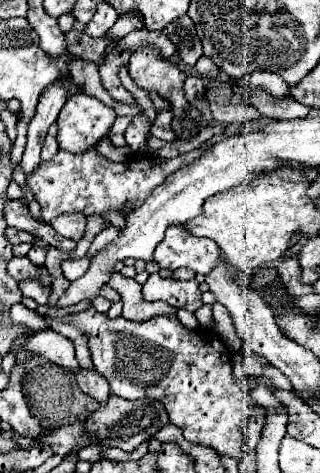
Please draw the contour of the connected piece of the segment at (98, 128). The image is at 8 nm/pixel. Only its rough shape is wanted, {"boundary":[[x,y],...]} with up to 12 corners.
{"boundary":[[85,92],[57,118],[59,148],[79,154],[109,134],[117,114]]}

